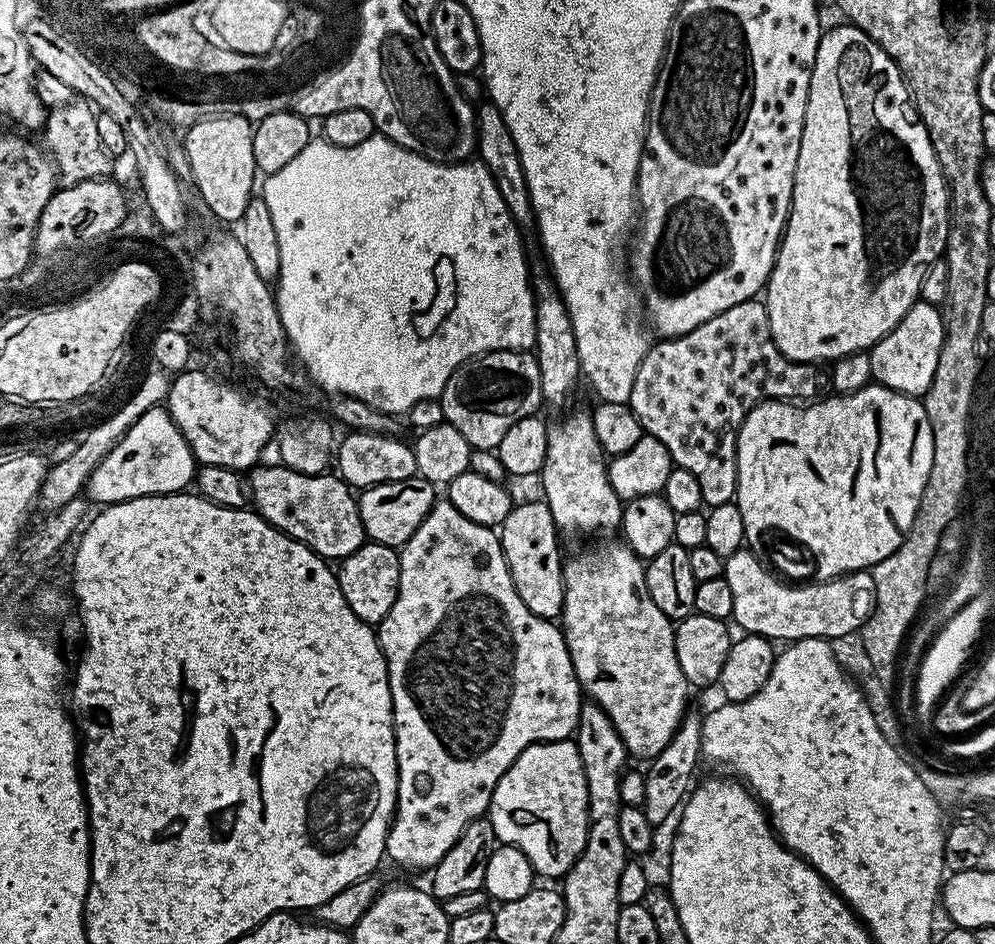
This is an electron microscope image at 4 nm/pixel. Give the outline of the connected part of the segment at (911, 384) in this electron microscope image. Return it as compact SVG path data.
M917 300L910 306L910 310L906 310L902 322L898 322L898 326L894 326L894 330L890 330L890 334L886 334L870 350L873 381L883 384L885 388L892 388L895 392L905 392L907 396L923 397L934 378L934 370L938 370L938 354L942 350L943 341L944 316L941 309L925 300Z

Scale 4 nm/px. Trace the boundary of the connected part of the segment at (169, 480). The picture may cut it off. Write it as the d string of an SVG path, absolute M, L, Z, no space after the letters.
M154 407L146 410L101 458L100 464L88 476L86 496L89 501L97 500L97 505L107 506L139 496L175 494L185 491L197 472L198 461L167 407Z

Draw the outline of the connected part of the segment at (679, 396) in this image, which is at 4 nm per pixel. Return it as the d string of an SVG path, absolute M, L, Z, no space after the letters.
M760 298L738 302L738 306L722 310L722 314L686 334L657 341L642 358L638 374L634 374L634 390L630 390L627 405L638 418L641 429L666 446L673 465L690 470L698 478L708 508L731 504L736 494L736 434L744 414L763 399L815 401L826 388L825 369L823 372L820 369L823 367L816 364L797 364L778 350L770 330L768 305Z

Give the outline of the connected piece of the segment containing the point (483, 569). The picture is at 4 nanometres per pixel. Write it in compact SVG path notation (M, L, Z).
M437 502L426 514L422 526L414 530L414 534L399 549L400 585L394 606L390 606L390 614L378 626L380 648L384 651L384 661L388 663L388 685L392 695L392 722L396 730L396 769L400 775L396 791L396 810L394 819L388 830L386 856L390 861L401 864L404 868L435 868L446 854L458 842L462 830L470 822L481 819L487 813L492 801L494 786L506 774L506 770L532 744L544 744L547 740L567 740L577 731L580 723L580 706L582 689L572 671L572 659L564 642L561 629L551 620L536 616L518 598L514 590L514 582L510 578L510 570L506 566L504 551L500 545L500 537L493 529L470 522L452 504Z

